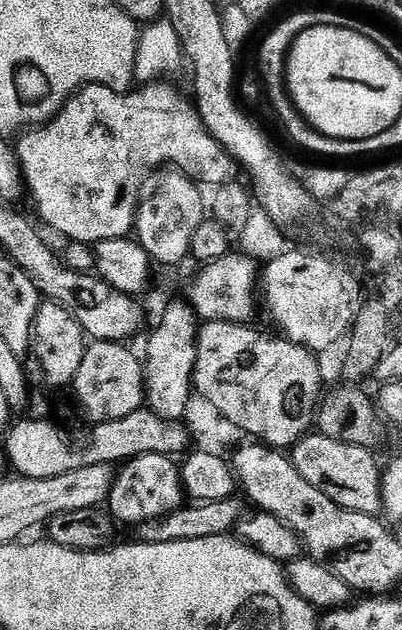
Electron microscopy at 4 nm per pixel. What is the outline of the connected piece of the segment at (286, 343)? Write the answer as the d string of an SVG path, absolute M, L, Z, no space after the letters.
M218 321L206 322L201 329L199 335L199 356L197 357L193 387L198 394L213 401L213 405L220 410L225 418L233 422L234 425L239 425L245 431L246 436L253 437L256 435L256 440L262 441L267 447L271 449L291 449L299 442L299 440L306 438L312 434L313 428L317 423L317 416L319 414L321 404L325 399L325 390L323 391L323 383L319 380L319 363L316 352L307 350L306 347L299 343L292 343L286 337L278 337L274 339L271 335L266 335L263 331L254 331L251 325L244 325L242 323L221 323Z

